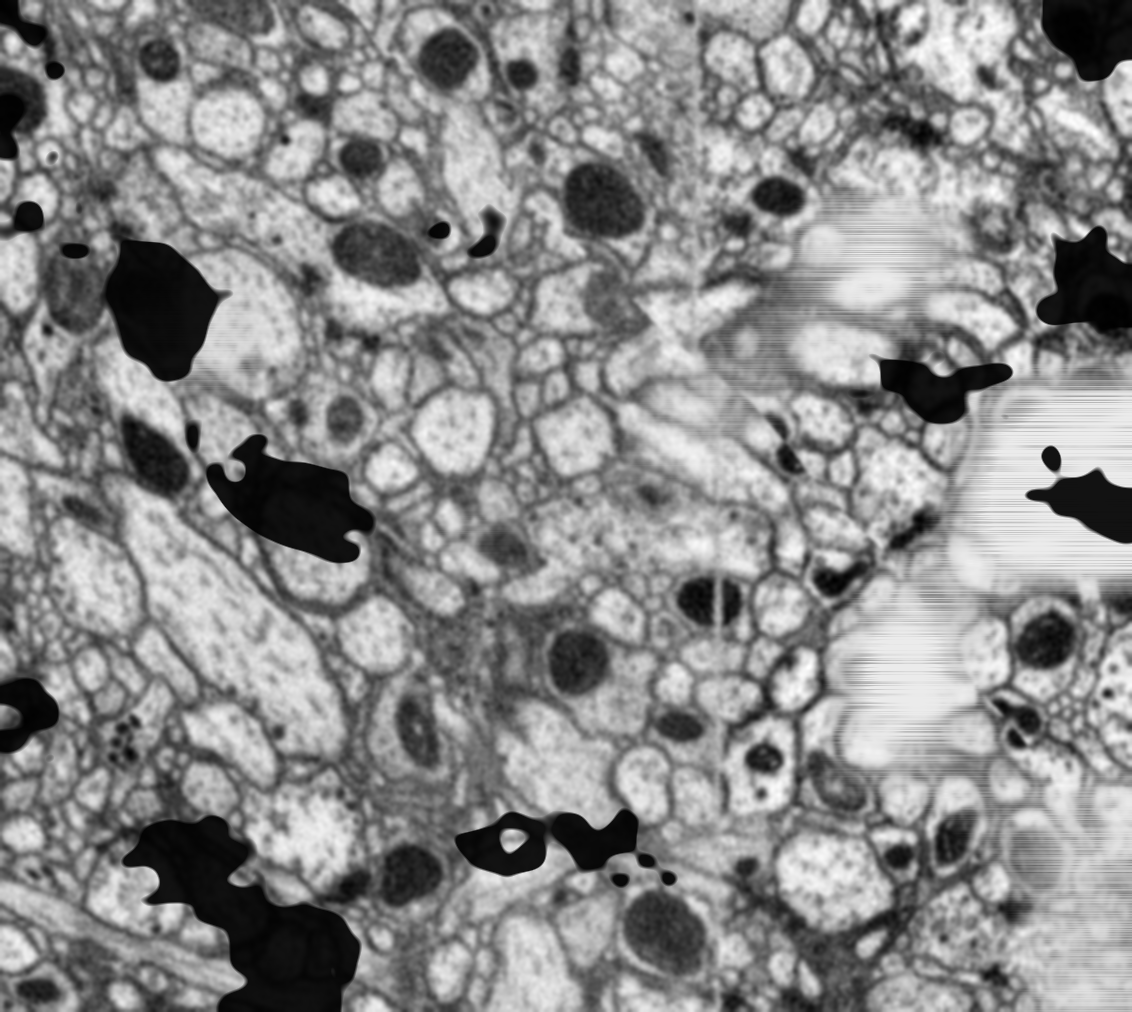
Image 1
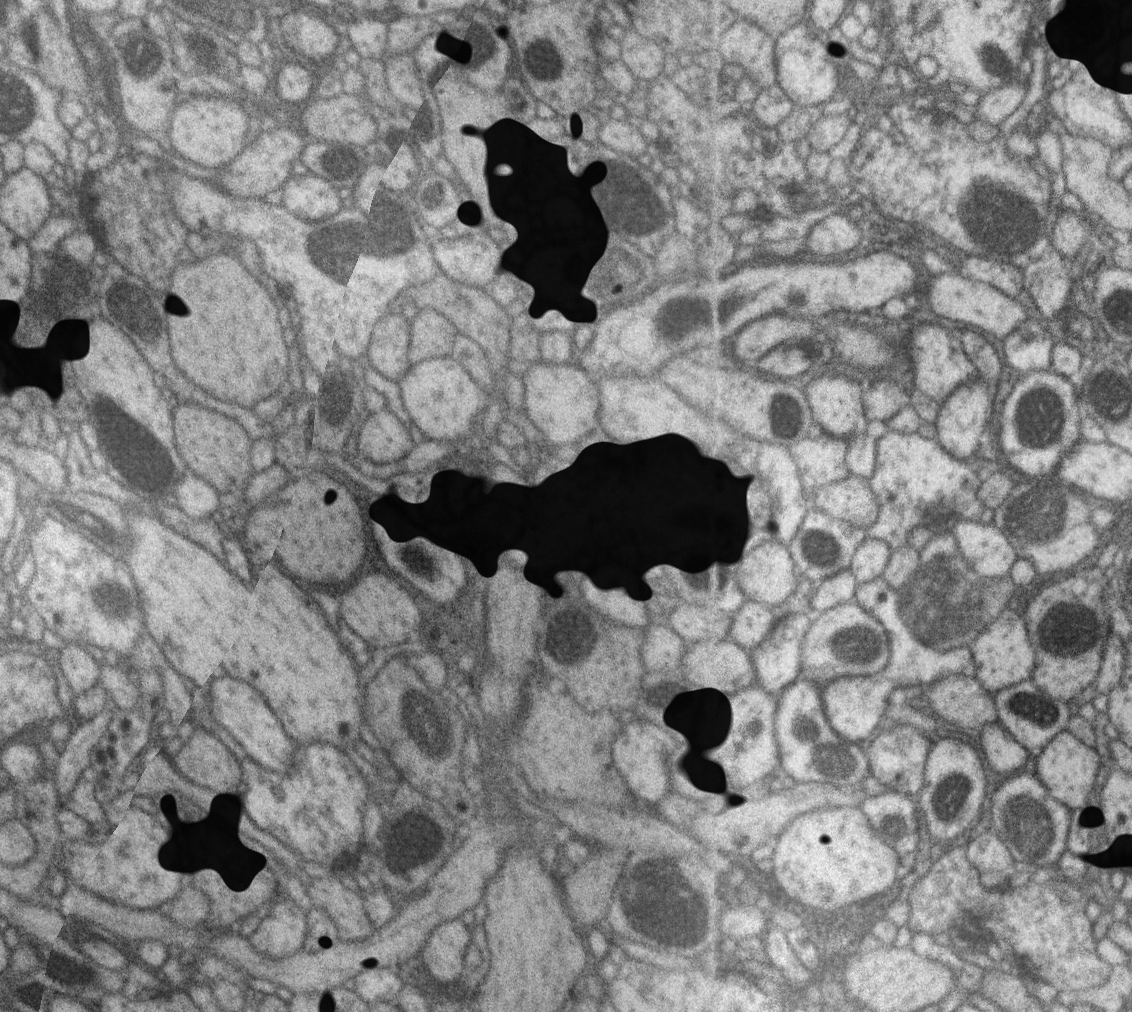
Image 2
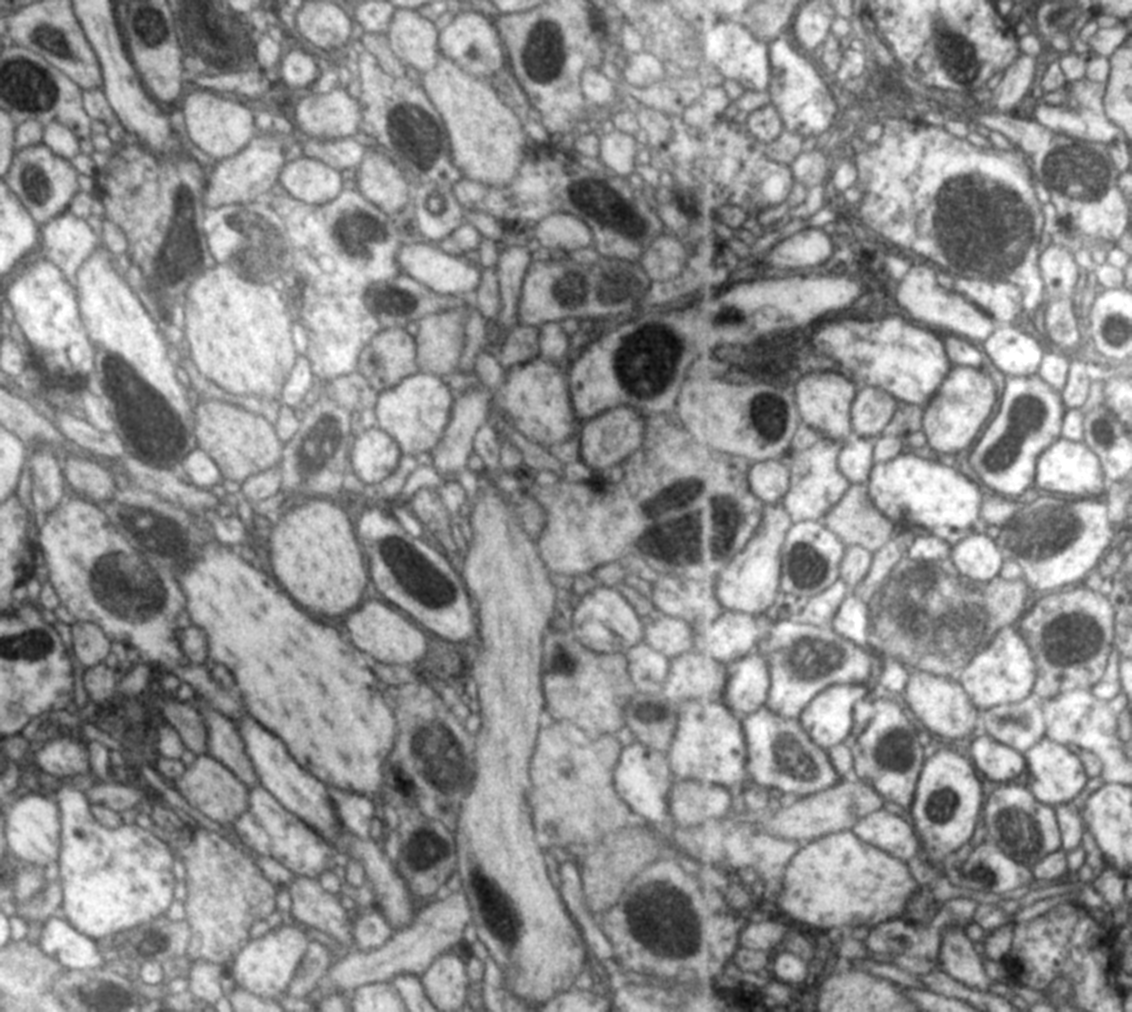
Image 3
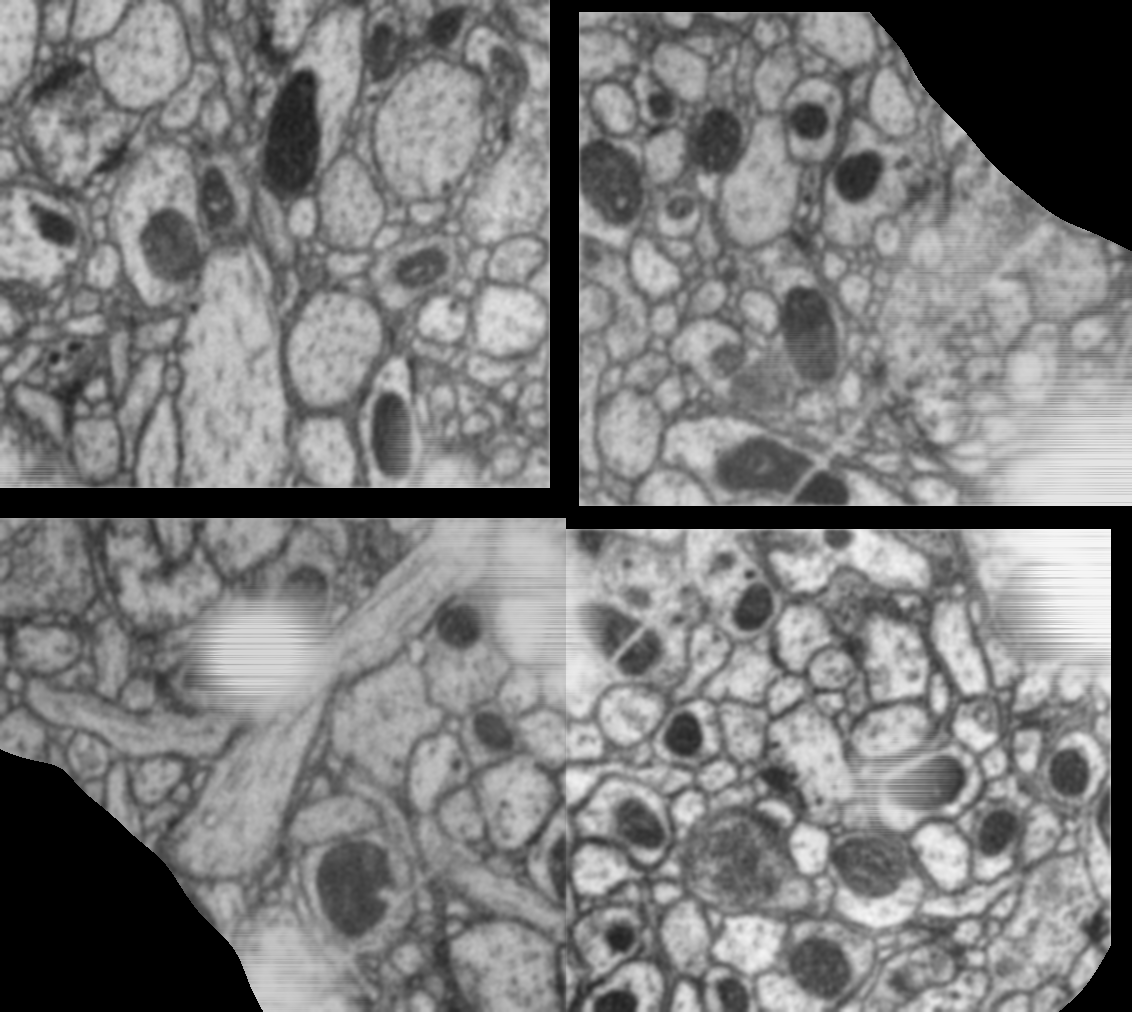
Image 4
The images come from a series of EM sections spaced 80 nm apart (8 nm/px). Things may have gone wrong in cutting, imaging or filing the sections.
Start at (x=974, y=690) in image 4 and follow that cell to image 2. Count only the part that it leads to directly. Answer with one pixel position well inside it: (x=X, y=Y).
(x=953, y=297)

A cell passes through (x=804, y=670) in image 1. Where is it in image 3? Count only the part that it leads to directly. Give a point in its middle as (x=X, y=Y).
(x=751, y=681)

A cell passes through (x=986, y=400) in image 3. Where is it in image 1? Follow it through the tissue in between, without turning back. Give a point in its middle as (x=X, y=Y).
(x=948, y=431)

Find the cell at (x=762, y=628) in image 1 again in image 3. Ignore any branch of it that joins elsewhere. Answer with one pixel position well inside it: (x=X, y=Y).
(x=751, y=585)

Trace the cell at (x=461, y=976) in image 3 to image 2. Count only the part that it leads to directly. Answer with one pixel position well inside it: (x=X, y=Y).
(x=443, y=955)

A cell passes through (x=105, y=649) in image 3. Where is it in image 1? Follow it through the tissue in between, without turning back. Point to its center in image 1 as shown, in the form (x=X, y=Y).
(x=90, y=670)

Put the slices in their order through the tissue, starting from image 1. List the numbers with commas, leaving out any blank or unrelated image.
1, 2, 4, 3

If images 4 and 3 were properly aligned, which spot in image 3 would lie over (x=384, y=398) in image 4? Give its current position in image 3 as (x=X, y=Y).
(x=384, y=552)

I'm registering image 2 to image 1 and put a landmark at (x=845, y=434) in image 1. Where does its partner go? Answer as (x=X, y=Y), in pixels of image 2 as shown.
(x=863, y=431)

